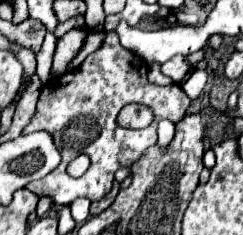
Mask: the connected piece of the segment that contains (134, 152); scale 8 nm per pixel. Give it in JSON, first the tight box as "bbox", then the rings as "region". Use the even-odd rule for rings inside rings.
{"bbox":[23,32,191,204],"region":[[[107,32],[103,44],[91,56],[87,56],[77,70],[55,76],[43,86],[37,112],[23,134],[35,130],[51,132],[63,160],[57,170],[37,182],[27,184],[31,192],[37,196],[49,196],[57,204],[71,204],[77,198],[87,198],[91,202],[101,200],[109,194],[115,172],[123,166],[131,166],[135,160],[139,160],[139,156],[143,156],[143,152],[147,152],[147,148],[157,144],[157,124],[161,120],[171,120],[173,124],[183,120],[187,108],[191,106],[189,96],[179,84],[165,88],[151,84],[147,80],[147,68],[149,66],[139,60],[139,56],[127,52],[127,48],[119,44],[119,36],[115,36],[115,32]],[[131,102],[145,104],[155,112],[155,120],[147,128],[127,130],[117,126],[115,118],[119,110]],[[79,154],[87,154],[91,158],[91,166],[81,178],[71,178],[67,174],[67,164]]]}

